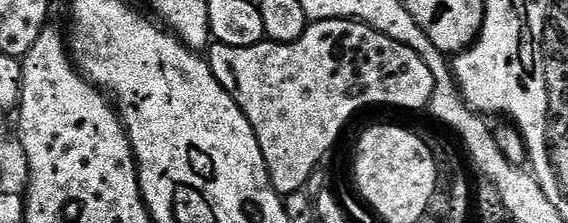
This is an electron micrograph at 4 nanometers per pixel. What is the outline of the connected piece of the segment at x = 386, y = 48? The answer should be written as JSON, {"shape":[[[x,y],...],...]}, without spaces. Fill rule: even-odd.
{"shape":[[[332,18],[322,22],[310,21],[308,28],[303,32],[303,36],[299,36],[299,40],[294,42],[271,42],[266,40],[247,48],[231,48],[222,42],[213,42],[207,51],[207,61],[215,80],[219,80],[219,84],[223,84],[225,91],[237,101],[237,107],[247,116],[247,120],[259,140],[263,160],[267,164],[269,183],[282,196],[304,191],[308,187],[309,177],[318,173],[320,166],[317,165],[328,156],[329,149],[340,140],[345,125],[364,106],[398,106],[401,110],[424,111],[430,100],[433,99],[433,93],[435,92],[435,76],[431,72],[431,68],[427,68],[427,64],[423,60],[423,56],[419,56],[419,52],[407,48],[407,44],[399,44],[399,40],[391,40],[391,36],[383,36],[375,28],[367,25],[366,22],[354,22],[351,18]]]}

